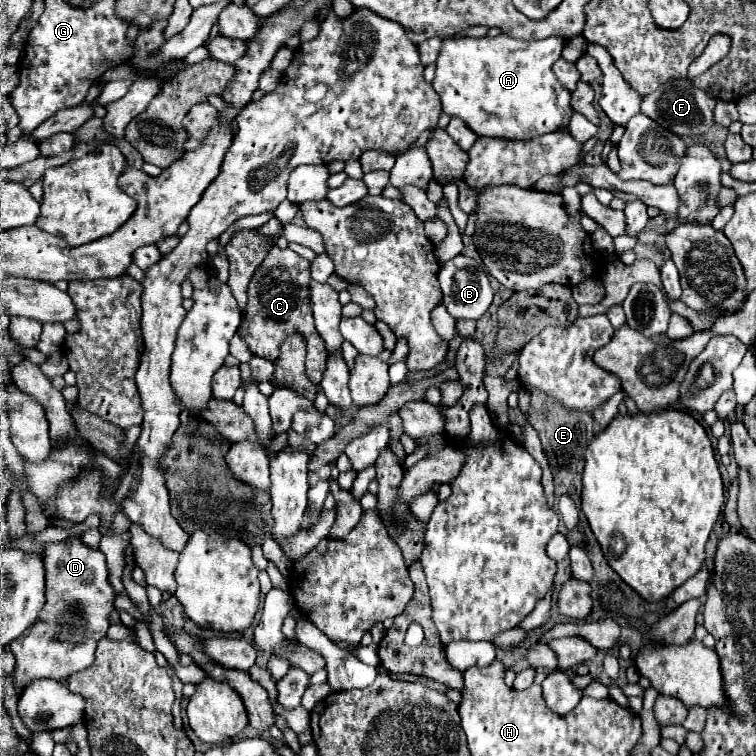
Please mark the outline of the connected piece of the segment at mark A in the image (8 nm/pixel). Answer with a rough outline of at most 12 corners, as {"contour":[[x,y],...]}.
{"contour":[[564,38],[442,42],[442,112],[478,136],[568,126]]}

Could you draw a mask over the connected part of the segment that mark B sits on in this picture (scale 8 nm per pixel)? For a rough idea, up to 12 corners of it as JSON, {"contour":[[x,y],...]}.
{"contour":[[458,254],[442,264],[442,304],[478,320],[492,304],[482,264]]}

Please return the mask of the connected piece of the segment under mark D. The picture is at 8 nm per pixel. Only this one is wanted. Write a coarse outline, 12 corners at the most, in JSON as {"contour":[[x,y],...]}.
{"contour":[[44,546],[46,604],[10,644],[20,696],[86,670],[110,628],[106,558]]}

